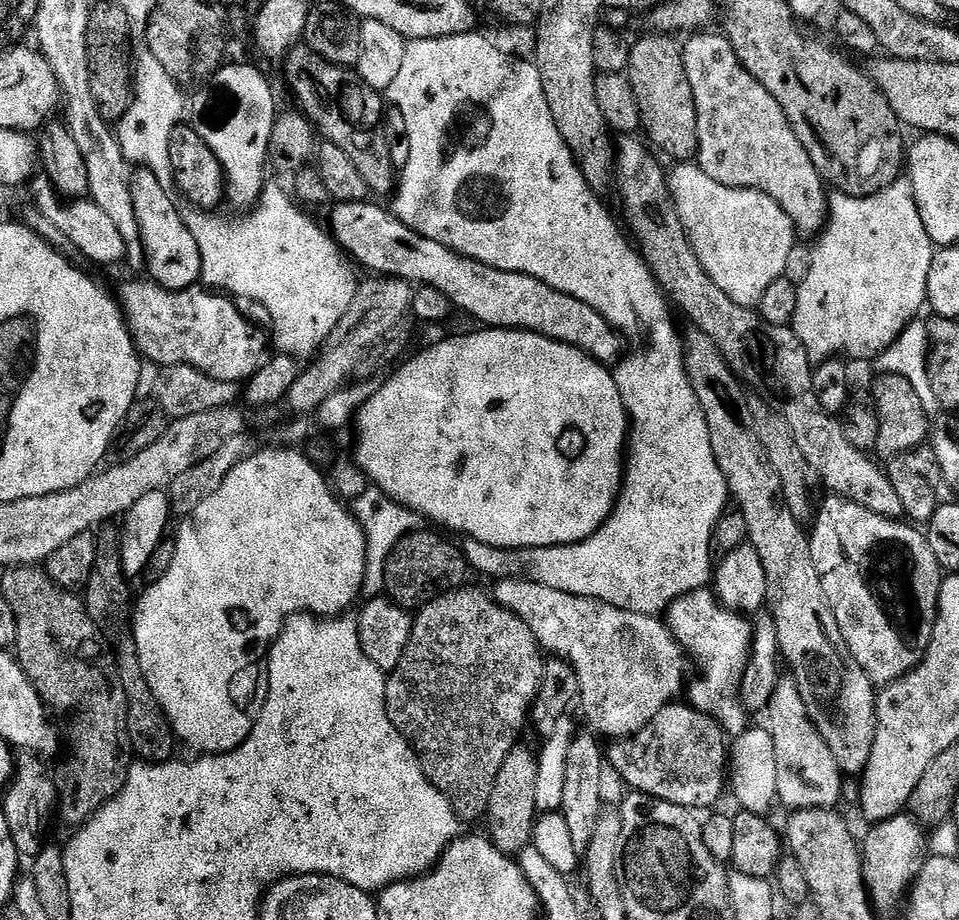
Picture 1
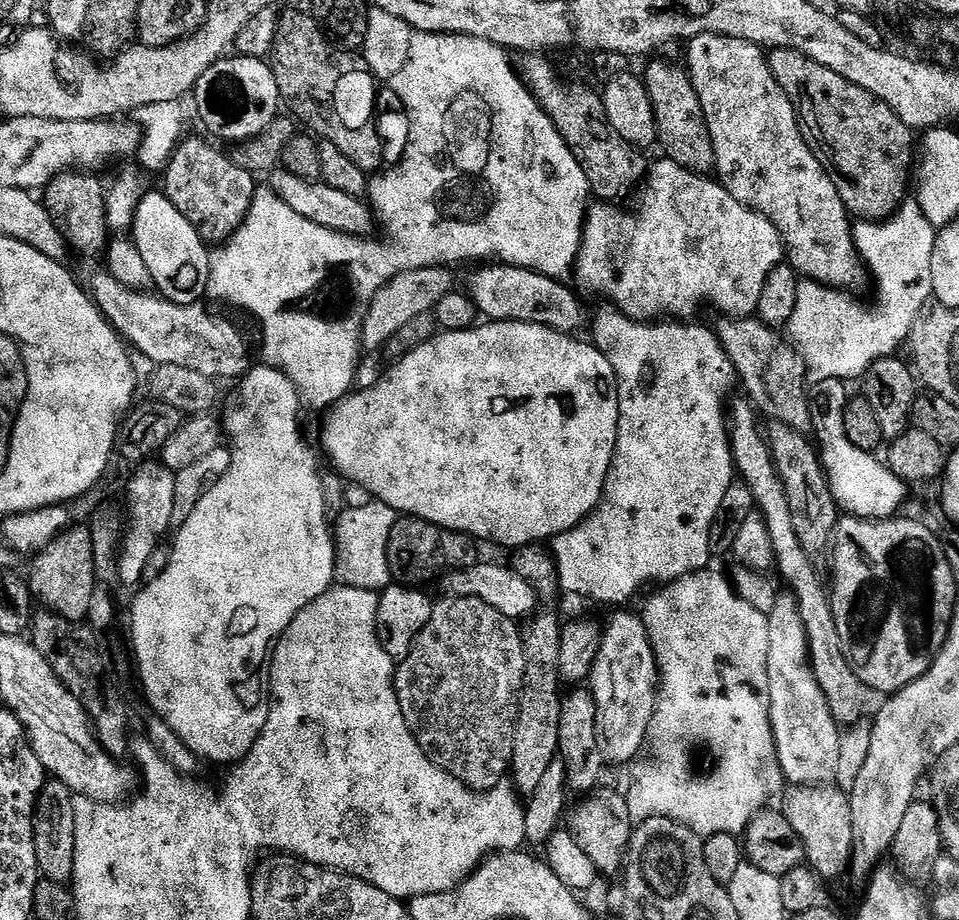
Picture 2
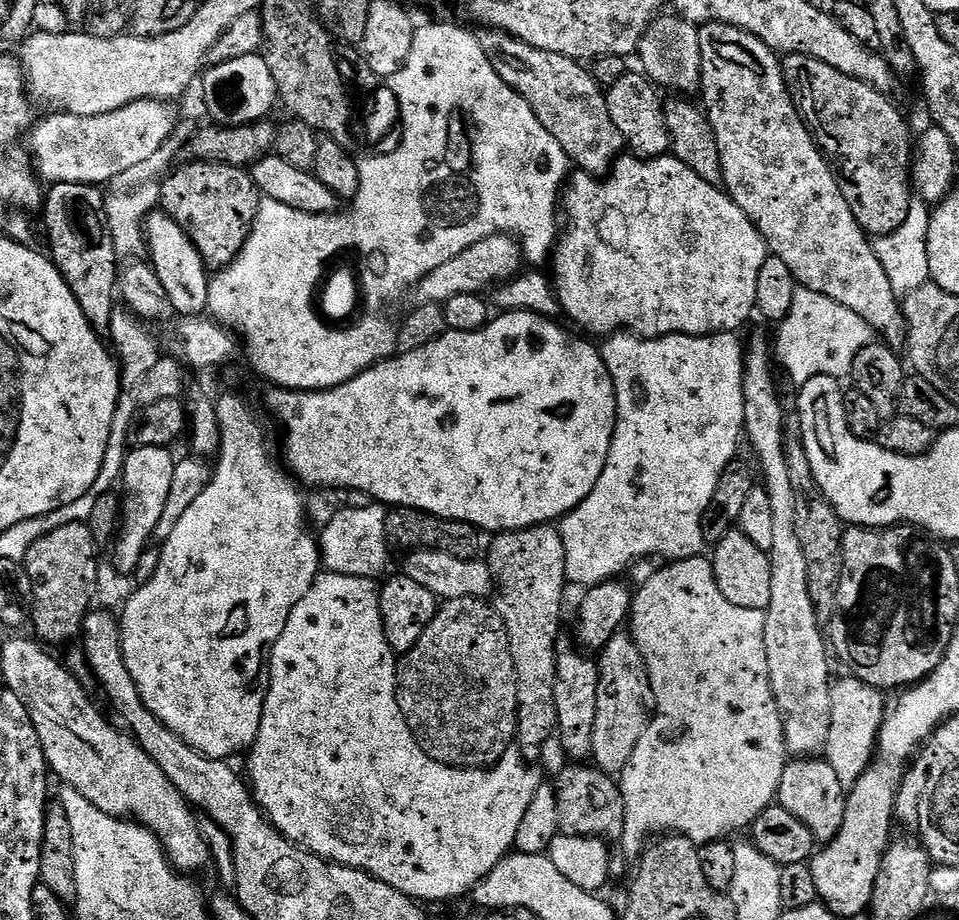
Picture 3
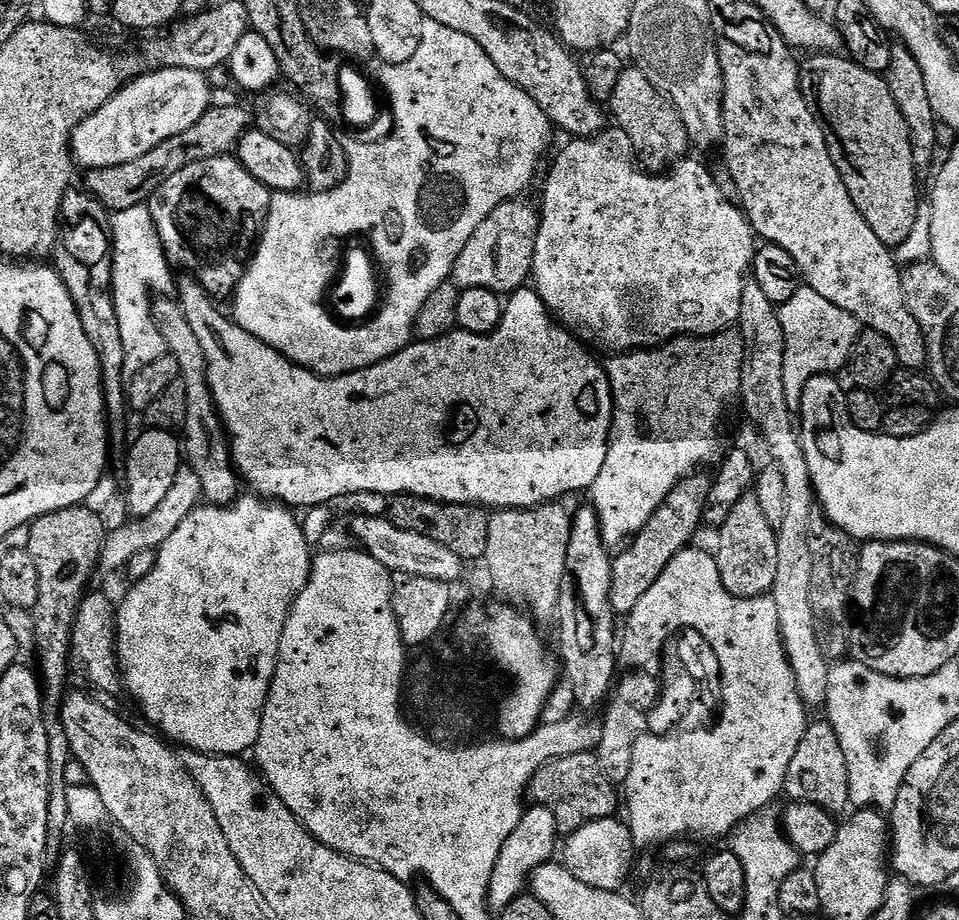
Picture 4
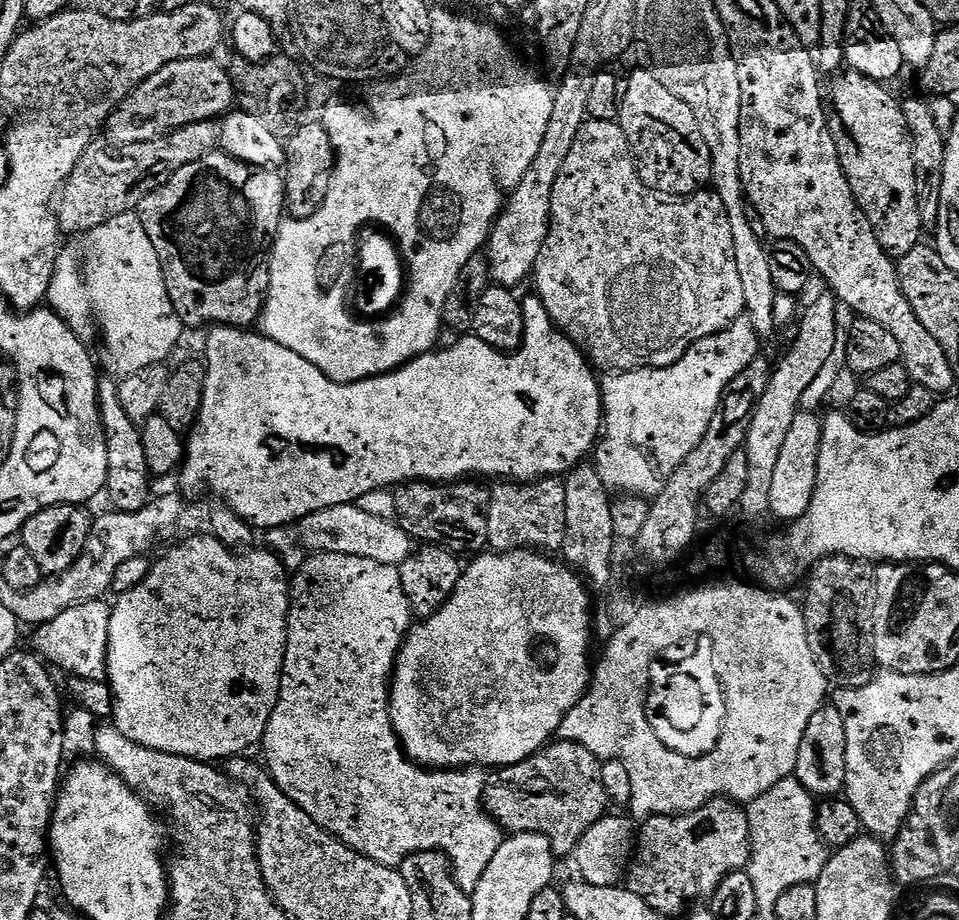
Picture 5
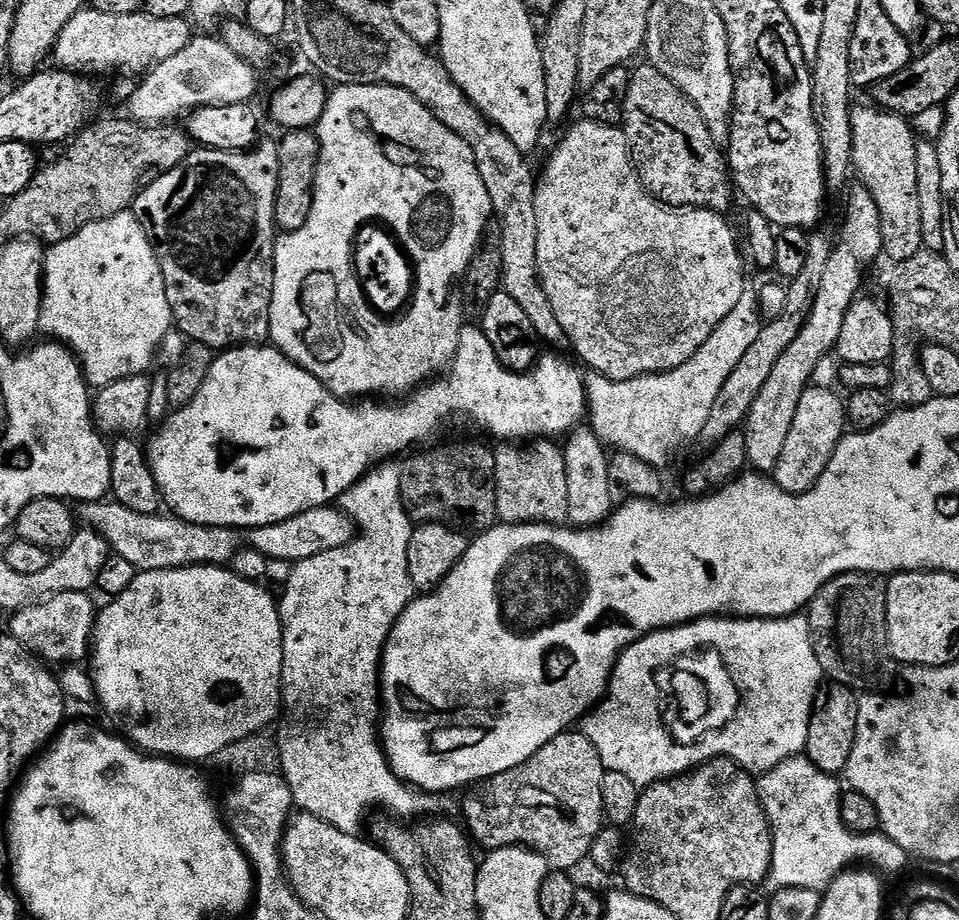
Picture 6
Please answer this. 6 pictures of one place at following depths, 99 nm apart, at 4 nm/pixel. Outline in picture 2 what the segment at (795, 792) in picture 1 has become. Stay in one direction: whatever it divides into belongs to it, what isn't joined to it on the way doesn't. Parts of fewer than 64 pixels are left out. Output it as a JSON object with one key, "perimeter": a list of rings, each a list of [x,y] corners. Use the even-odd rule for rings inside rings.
{"perimeter":[[[791,595],[777,599],[772,612],[767,613],[770,626],[770,654],[766,654],[766,674],[768,675],[768,702],[770,704],[770,722],[776,743],[776,757],[785,781],[792,786],[802,784],[827,784],[835,781],[838,770],[839,744],[842,730],[832,718],[828,706],[829,699],[812,671],[809,657],[808,631],[802,621],[798,605]]]}

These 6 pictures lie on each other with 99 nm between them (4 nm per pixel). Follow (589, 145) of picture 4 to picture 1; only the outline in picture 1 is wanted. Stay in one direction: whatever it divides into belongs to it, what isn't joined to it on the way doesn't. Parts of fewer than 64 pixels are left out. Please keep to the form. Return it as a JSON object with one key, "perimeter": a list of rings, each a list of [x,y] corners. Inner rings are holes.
{"perimeter":[[[680,162],[676,168],[667,173],[668,193],[672,196],[672,204],[676,208],[678,218],[688,235],[688,243],[696,252],[706,274],[723,290],[733,302],[744,308],[759,305],[762,294],[770,286],[770,282],[781,279],[788,268],[788,259],[792,256],[792,247],[798,241],[798,233],[792,226],[792,220],[770,198],[761,192],[749,188],[731,188],[722,186],[710,178],[695,162]]]}

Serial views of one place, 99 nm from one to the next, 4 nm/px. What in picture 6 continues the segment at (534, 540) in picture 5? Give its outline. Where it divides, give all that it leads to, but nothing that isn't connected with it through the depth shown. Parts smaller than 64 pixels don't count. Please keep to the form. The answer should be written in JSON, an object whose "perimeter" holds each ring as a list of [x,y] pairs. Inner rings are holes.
{"perimeter":[[[548,438],[527,446],[504,446],[496,452],[498,517],[505,524],[558,524],[568,520],[566,458],[563,447]]]}

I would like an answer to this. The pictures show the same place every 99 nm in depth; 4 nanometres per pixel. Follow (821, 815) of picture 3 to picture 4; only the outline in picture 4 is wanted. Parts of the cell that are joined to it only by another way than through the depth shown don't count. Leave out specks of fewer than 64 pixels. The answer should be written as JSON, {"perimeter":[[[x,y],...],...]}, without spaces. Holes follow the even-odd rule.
{"perimeter":[[[809,723],[802,742],[798,742],[798,750],[794,750],[794,758],[790,758],[784,779],[784,792],[789,796],[789,801],[813,804],[833,814],[839,814],[843,808],[849,807],[846,759],[843,758],[842,746],[831,724]]]}

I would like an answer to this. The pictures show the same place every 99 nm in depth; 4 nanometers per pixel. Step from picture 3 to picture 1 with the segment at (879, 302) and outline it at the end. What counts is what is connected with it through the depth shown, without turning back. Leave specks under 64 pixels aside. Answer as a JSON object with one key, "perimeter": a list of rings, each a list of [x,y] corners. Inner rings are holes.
{"perimeter":[[[704,30],[699,34],[689,35],[687,40],[688,45],[685,43],[682,48],[684,65],[698,114],[698,150],[694,157],[695,163],[722,186],[749,188],[774,198],[774,202],[778,202],[778,206],[782,206],[784,213],[790,217],[793,228],[801,237],[815,237],[828,218],[829,193],[810,154],[806,154],[802,142],[794,134],[782,106],[778,106],[770,92],[747,72],[742,62],[738,62],[727,36],[715,36],[712,30]]]}

